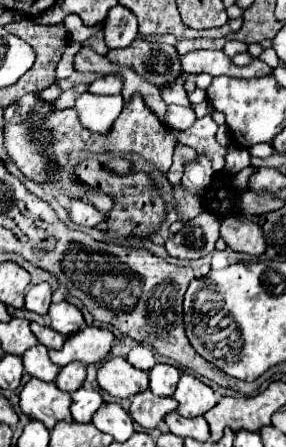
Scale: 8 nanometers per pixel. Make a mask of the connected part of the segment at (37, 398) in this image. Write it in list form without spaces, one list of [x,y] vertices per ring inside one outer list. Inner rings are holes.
[[[30,379],[20,391],[20,411],[30,419],[42,421],[52,429],[58,421],[72,421],[70,395],[60,391],[54,383]]]

